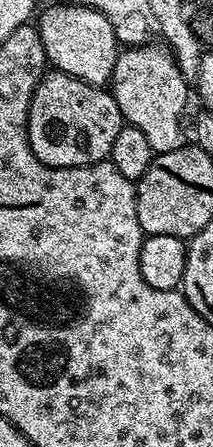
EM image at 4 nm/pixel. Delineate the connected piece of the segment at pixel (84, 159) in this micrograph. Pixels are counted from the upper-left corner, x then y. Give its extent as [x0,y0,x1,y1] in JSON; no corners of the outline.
[28,71,125,169]

